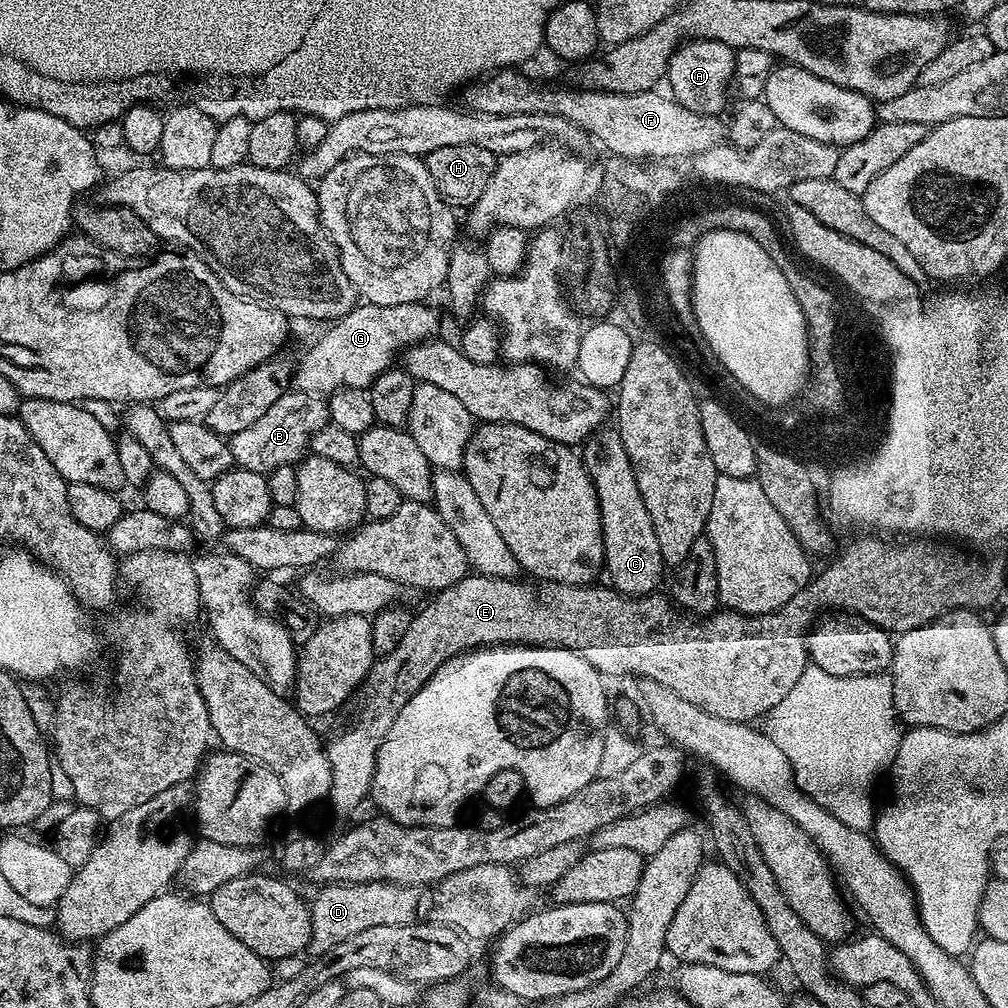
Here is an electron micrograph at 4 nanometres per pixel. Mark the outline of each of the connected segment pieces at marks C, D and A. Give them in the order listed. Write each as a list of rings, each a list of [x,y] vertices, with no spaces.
[[[611,427],[601,428],[582,445],[584,469],[590,474],[598,494],[604,539],[604,568],[606,576],[608,572],[612,579],[609,580],[611,587],[620,595],[633,598],[647,596],[659,589],[656,587],[660,584],[660,575],[666,571],[666,565],[658,550],[658,538],[654,538],[654,522],[650,522],[646,502],[642,502],[626,446],[622,446],[619,431]]]
[[[375,880],[361,884],[325,884],[319,889],[313,900],[310,900],[312,929],[306,949],[309,957],[326,954],[342,942],[361,930],[370,930],[370,926],[402,926],[411,924],[417,919],[416,907],[420,896],[415,887],[406,884],[392,884],[389,880]]]
[[[695,38],[683,43],[675,52],[671,53],[669,58],[669,72],[666,77],[667,87],[670,86],[670,95],[672,99],[677,100],[682,106],[686,106],[686,110],[694,110],[698,114],[706,114],[707,116],[720,116],[723,113],[724,103],[728,100],[728,88],[730,92],[730,85],[733,83],[736,74],[736,53],[730,46],[726,46],[722,42],[714,42],[713,40],[697,40]]]

